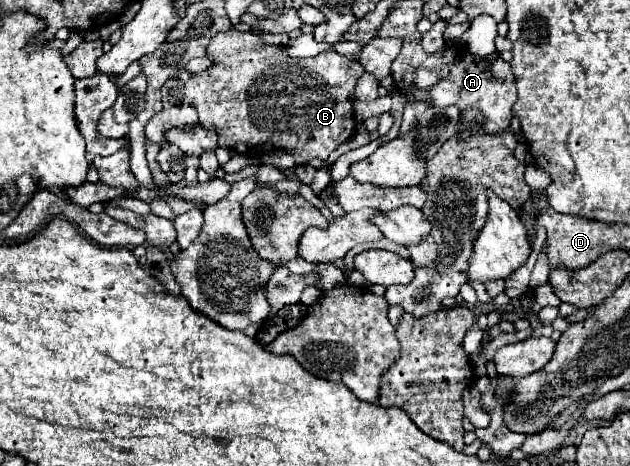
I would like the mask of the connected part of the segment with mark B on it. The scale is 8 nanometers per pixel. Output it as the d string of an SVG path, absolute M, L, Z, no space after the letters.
M237 29L217 33L209 41L207 57L213 65L189 77L185 83L185 101L197 107L201 127L217 131L219 147L233 149L241 155L267 153L271 149L289 151L297 165L307 165L311 157L327 159L341 143L353 137L355 119L347 99L353 93L357 79L365 73L359 61L351 61L333 49L319 53L317 57L295 59L287 55L285 47L265 45L255 33L241 33Z

